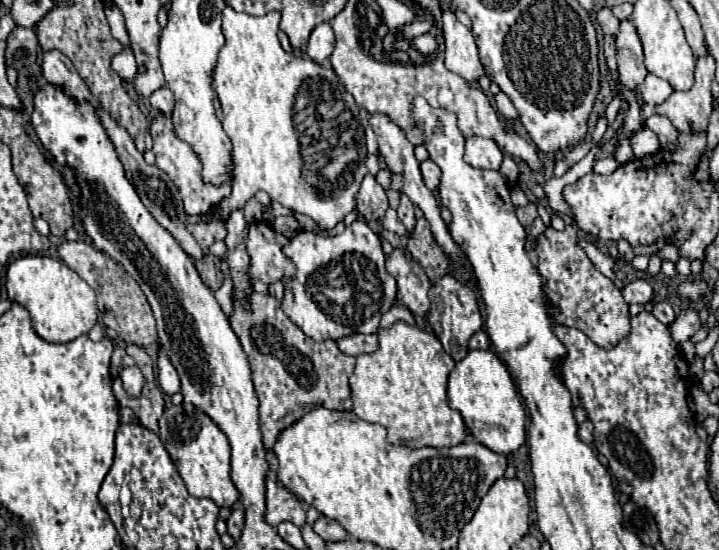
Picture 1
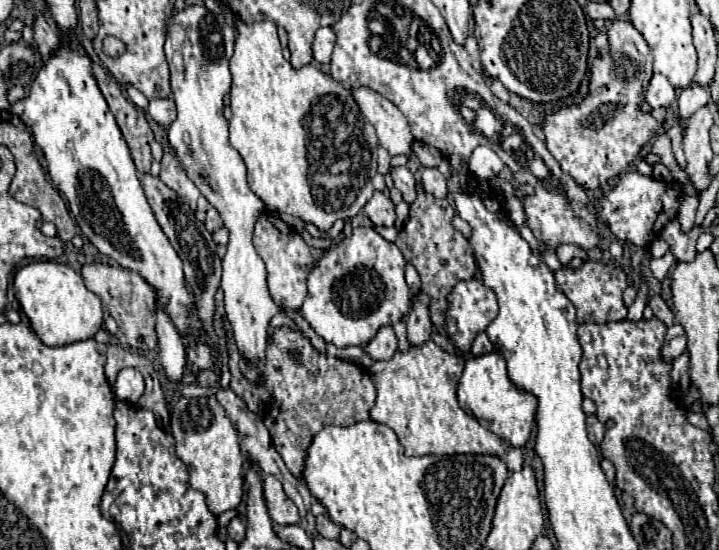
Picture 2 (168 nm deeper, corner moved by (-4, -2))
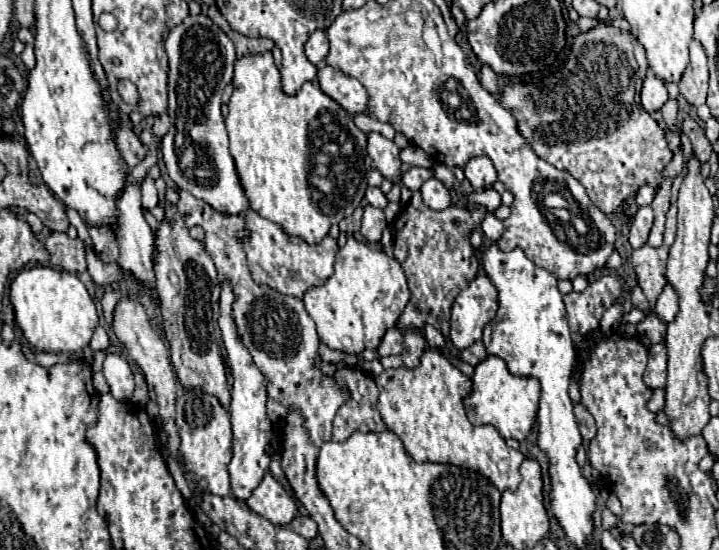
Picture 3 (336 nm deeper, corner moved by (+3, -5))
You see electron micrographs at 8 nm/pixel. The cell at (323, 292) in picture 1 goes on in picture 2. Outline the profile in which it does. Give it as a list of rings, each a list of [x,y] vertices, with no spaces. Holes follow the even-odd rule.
[[[358,227],[352,237],[328,249],[308,275],[308,297],[300,309],[310,327],[336,347],[366,347],[382,325],[402,321],[410,307],[410,291],[404,281],[406,259],[400,249],[372,227]]]

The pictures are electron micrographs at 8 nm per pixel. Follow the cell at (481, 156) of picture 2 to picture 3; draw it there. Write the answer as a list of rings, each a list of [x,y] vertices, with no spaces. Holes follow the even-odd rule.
[[[475,156],[465,166],[465,178],[471,182],[471,186],[477,188],[489,188],[497,182],[497,170],[493,162],[487,156]]]

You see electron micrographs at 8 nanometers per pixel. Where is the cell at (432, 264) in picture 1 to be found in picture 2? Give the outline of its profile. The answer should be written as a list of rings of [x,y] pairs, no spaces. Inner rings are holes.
[[[416,187],[416,199],[410,205],[410,217],[404,223],[404,227],[398,233],[396,247],[402,251],[406,261],[414,265],[422,279],[422,291],[430,297],[430,317],[434,325],[444,325],[446,319],[446,307],[450,291],[454,289],[454,283],[462,279],[472,279],[476,275],[476,261],[470,241],[460,235],[452,219],[456,215],[454,205],[448,199],[438,199],[430,193],[426,193],[422,187]]]

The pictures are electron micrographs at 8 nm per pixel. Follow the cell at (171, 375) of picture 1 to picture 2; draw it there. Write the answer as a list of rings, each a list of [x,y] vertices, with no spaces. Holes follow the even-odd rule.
[[[156,299],[156,333],[158,333],[158,345],[160,345],[160,365],[168,379],[180,381],[184,373],[186,363],[186,351],[180,341],[180,333],[176,331],[170,315],[166,313],[166,307]]]

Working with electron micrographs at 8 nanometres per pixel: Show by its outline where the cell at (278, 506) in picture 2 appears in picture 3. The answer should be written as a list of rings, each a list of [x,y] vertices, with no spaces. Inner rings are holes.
[[[265,474],[261,484],[253,490],[247,500],[247,506],[275,526],[287,526],[297,516],[295,502],[287,496],[283,486],[269,474]]]

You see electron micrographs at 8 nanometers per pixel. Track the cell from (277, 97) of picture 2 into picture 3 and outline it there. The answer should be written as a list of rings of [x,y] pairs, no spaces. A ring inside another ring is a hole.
[[[271,52],[237,58],[233,88],[225,124],[231,140],[229,150],[251,208],[259,216],[281,224],[287,234],[303,238],[307,244],[321,242],[329,234],[329,228],[339,224],[345,216],[351,216],[365,196],[371,172],[367,134],[355,126],[351,114],[347,114],[313,82],[305,82],[295,96],[285,94]]]

